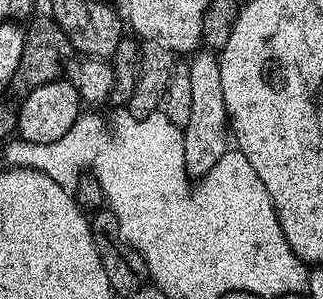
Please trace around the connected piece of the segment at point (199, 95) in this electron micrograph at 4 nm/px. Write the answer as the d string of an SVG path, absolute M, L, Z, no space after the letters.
M210 50L197 51L187 63L190 70L190 91L193 103L190 105L190 117L188 123L182 126L183 131L183 154L189 177L199 178L205 176L222 158L230 148L230 125L228 123L228 111L222 91L222 76L219 57Z

